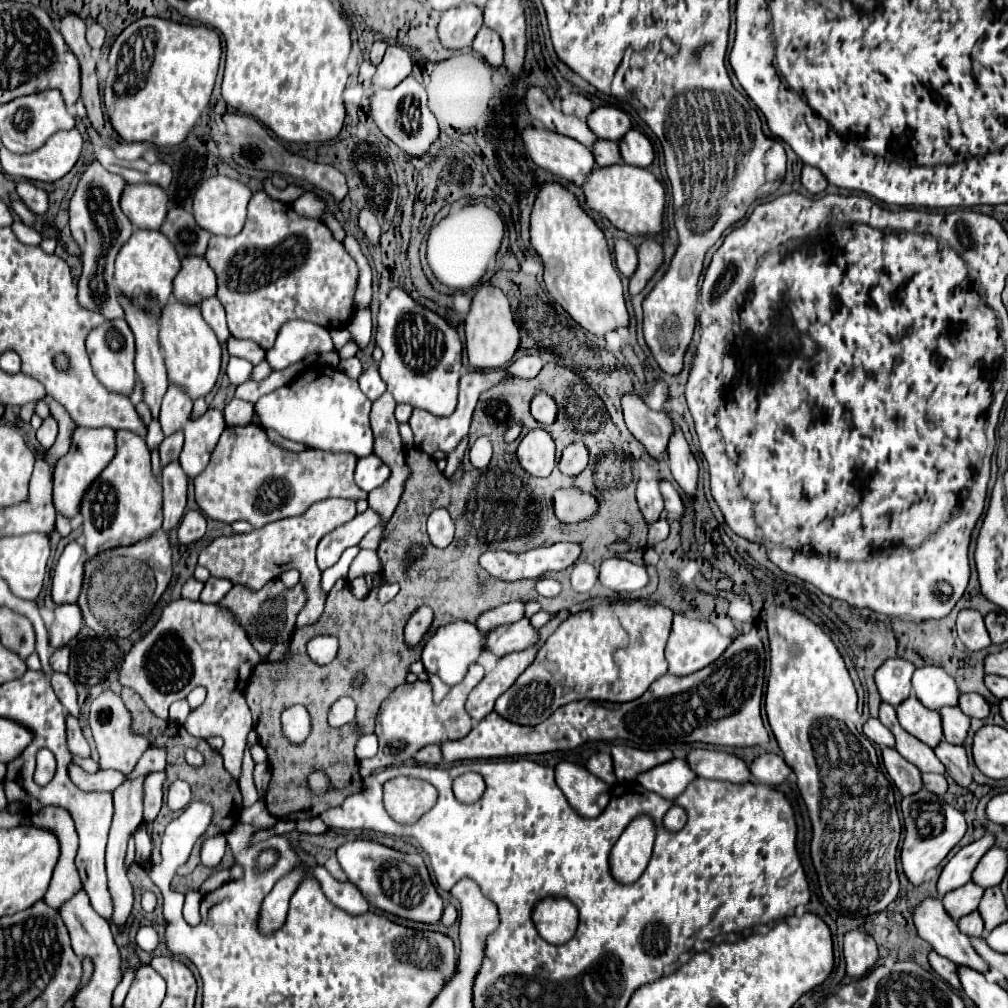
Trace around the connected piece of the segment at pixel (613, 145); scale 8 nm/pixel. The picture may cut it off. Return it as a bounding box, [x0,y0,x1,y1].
[592,139,622,167]

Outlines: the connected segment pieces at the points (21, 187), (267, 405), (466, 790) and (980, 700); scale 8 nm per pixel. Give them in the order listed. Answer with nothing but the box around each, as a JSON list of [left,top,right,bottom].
[[16,181,48,213],[254,371,374,457],[454,773,484,803],[960,693,990,719]]

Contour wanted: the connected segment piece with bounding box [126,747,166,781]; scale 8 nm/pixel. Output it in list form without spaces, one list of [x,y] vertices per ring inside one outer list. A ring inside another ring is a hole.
[[[150,747],[138,761],[138,765],[134,767],[134,771],[130,775],[126,775],[126,781],[134,781],[136,777],[144,777],[148,773],[154,771],[162,771],[166,765],[166,757],[164,757],[164,749],[162,747]]]

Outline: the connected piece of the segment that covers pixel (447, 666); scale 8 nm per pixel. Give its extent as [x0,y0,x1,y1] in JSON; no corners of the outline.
[422,619,486,687]

